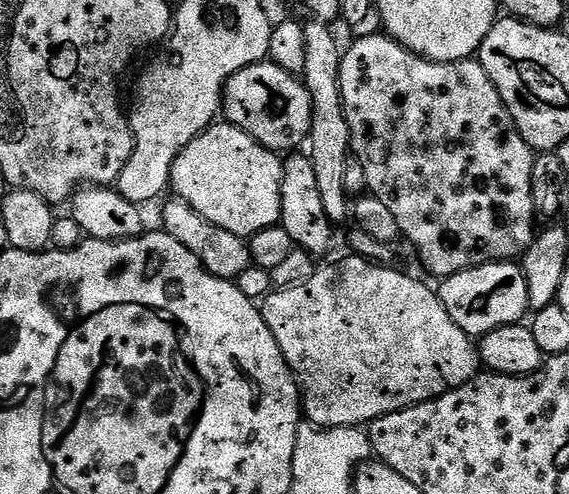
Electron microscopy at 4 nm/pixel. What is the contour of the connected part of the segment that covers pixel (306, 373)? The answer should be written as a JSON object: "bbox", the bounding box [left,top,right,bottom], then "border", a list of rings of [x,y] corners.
{"bbox":[260,255,480,429],"border":[[[349,255],[335,265],[326,265],[319,268],[304,283],[289,285],[286,289],[275,288],[266,294],[260,308],[264,323],[268,323],[268,331],[276,339],[284,359],[290,364],[290,369],[298,378],[298,384],[304,394],[304,417],[311,425],[323,429],[344,429],[347,427],[366,427],[371,421],[384,415],[392,415],[401,409],[431,401],[434,397],[444,395],[449,389],[460,387],[465,381],[471,381],[480,369],[480,353],[475,342],[452,323],[452,315],[444,311],[444,303],[438,298],[433,288],[429,289],[422,281],[401,273],[398,269],[390,269],[389,264],[376,261],[367,261],[365,257]]]}

